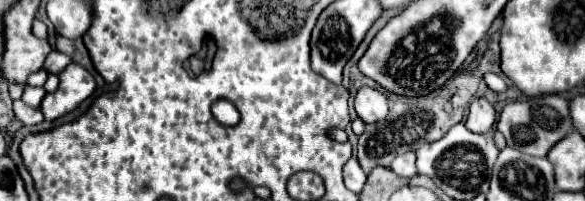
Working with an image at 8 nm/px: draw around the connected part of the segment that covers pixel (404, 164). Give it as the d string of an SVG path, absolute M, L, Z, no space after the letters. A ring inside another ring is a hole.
M407 151L403 155L397 155L391 163L391 169L399 175L399 177L413 177L417 175L417 167L415 167L415 153Z

